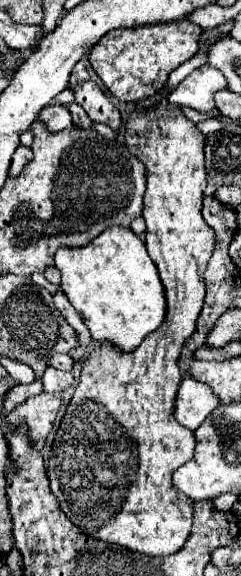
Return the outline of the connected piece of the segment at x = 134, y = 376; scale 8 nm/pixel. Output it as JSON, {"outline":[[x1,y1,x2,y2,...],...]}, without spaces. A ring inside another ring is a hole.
{"outline":[[162,98,162,102,154,108,150,108,148,112,144,114,132,114,130,120,126,122,126,146,128,150,146,166,146,194,144,194,144,210,142,210,142,216,146,220,146,248,148,248,148,254,150,258,154,260,158,272,160,272,160,278,162,278,162,284,164,284,164,290,166,290,166,318,162,322,162,326,158,330,154,330,152,334,148,334,148,338,132,352,124,352,112,344,102,344,98,348,94,348,94,352,84,360,80,362,80,384,76,386,74,390,74,396,66,408,66,414,60,422,60,428,56,432,56,438,52,442,52,450,50,450,50,458,48,458,48,480,50,480,50,490,52,494,58,498,64,514,72,520,74,526,78,526,84,534,92,536,92,538,98,538,98,540,104,540,104,542,110,542,110,544,118,544,118,546,124,546,128,550,134,550,134,552,142,552,142,554,148,554,148,556,168,556,172,552,178,552,188,534,190,534,190,526,192,526,192,512,194,512,194,500,190,500,186,494,180,494,180,490,174,488,172,484,172,474,174,470,178,470,182,464,186,464,192,454,194,454,194,434,180,426,180,422,176,422,172,410,174,410,174,402,176,402,176,390,180,386,180,380,182,380,182,372,178,368,178,358,180,358,180,352,182,352,182,346,186,342,186,338,190,338,196,330,196,318,202,310,202,300,204,300,204,270,206,270,206,264,208,264,208,258,212,256,212,250,214,250,214,244,216,244,216,236,214,236,214,230,210,226,206,226,204,218,202,218,202,200,204,200,204,188,206,188,206,170,204,170,204,134,200,134,200,130,196,128,196,124,192,124,190,120,184,118,184,114,178,110,178,106,172,106,166,98]]}

